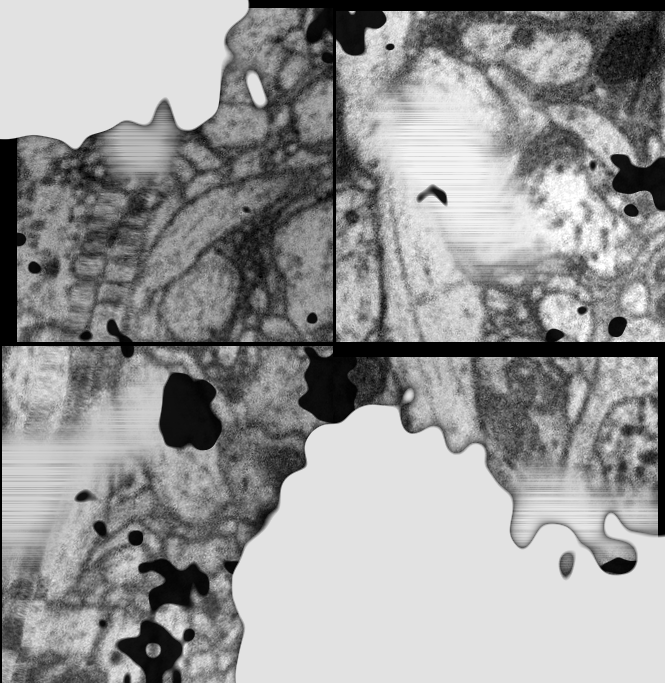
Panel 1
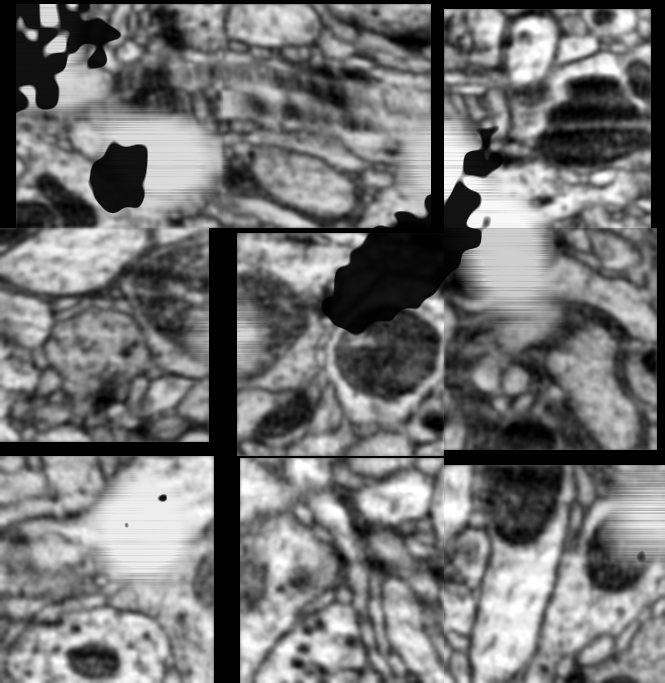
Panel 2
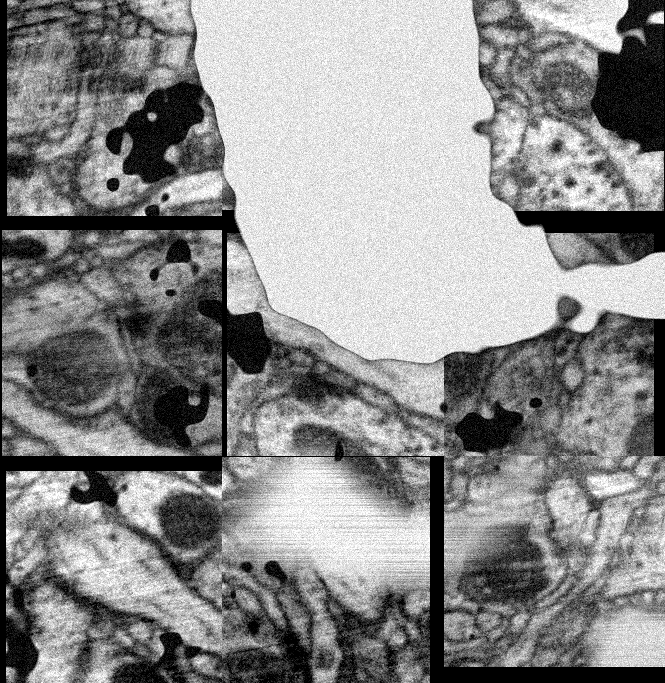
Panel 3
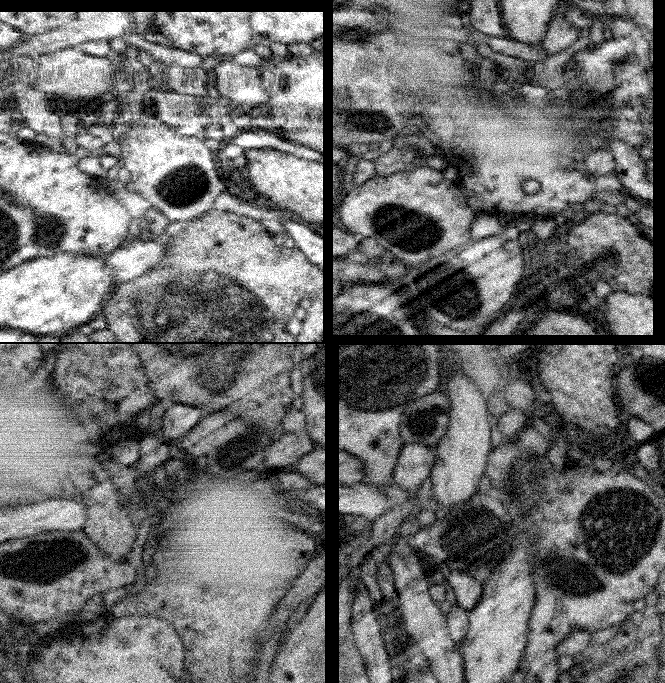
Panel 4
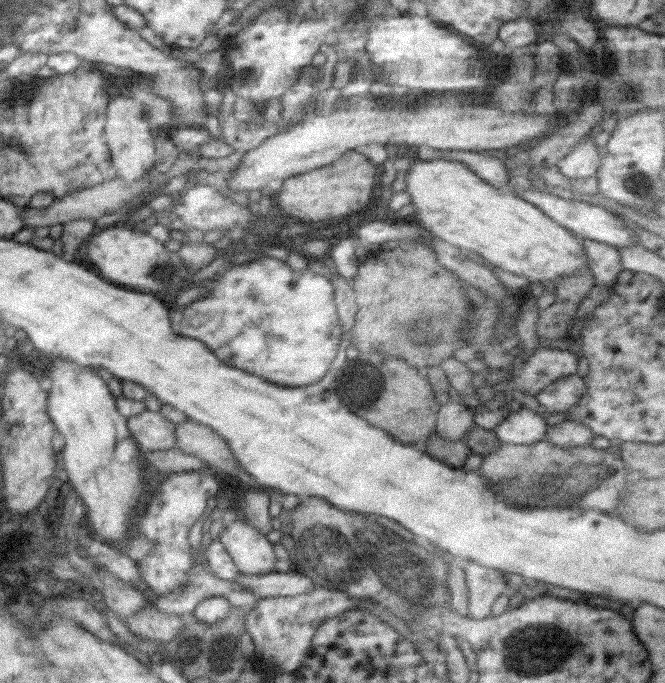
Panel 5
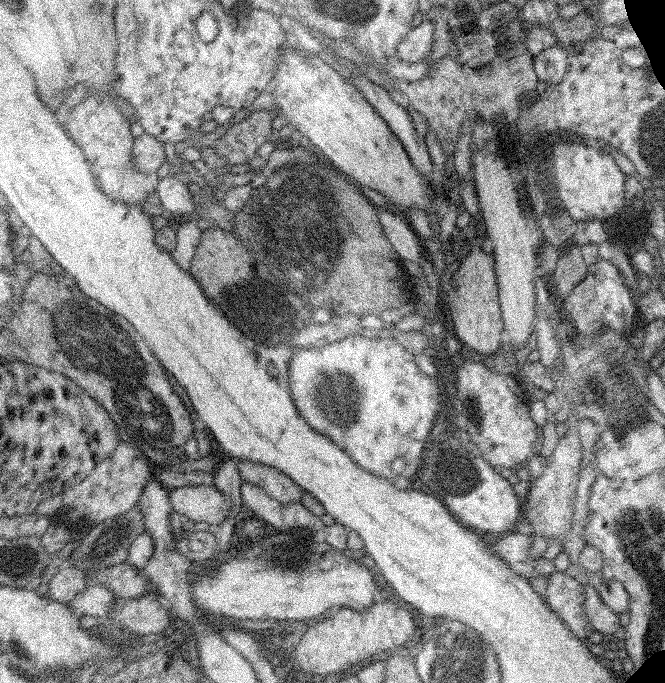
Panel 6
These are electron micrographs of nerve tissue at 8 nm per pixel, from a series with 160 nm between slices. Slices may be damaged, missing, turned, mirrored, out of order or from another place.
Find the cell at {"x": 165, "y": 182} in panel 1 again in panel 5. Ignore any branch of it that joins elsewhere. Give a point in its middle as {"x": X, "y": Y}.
{"x": 30, "y": 0}

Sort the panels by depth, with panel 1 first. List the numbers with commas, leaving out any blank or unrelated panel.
1, 5, 6, 3, 2, 4

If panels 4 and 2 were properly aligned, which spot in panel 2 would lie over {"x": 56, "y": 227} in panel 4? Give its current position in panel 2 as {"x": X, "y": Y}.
{"x": 95, "y": 218}

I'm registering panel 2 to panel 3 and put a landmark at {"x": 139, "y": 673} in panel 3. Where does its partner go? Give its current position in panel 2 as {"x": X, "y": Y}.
{"x": 524, "y": 424}

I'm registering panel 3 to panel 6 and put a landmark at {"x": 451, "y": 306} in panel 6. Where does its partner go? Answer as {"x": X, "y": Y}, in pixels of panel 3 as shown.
{"x": 129, "y": 205}

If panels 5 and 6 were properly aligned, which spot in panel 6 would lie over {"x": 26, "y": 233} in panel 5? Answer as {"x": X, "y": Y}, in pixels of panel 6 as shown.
{"x": 553, "y": 587}

